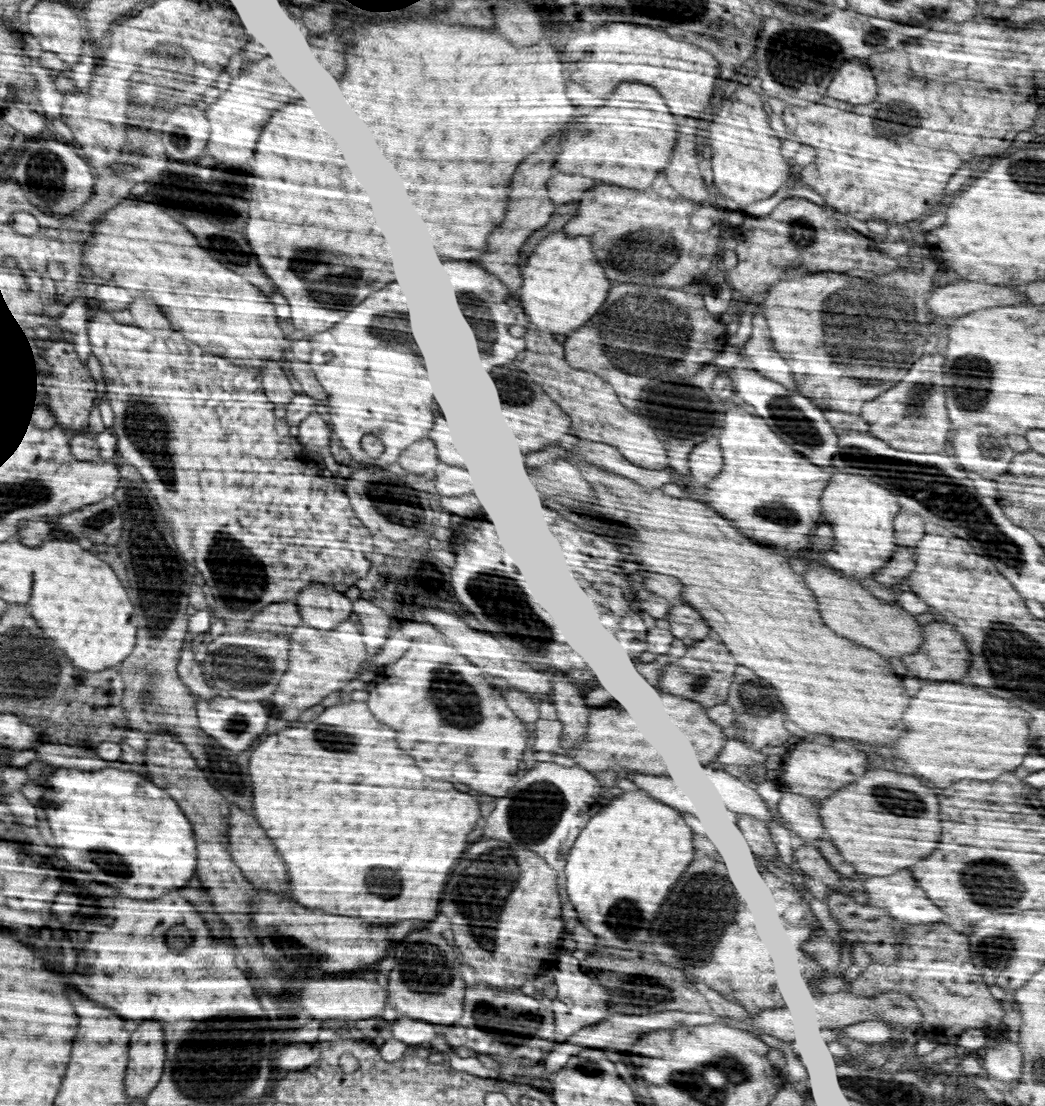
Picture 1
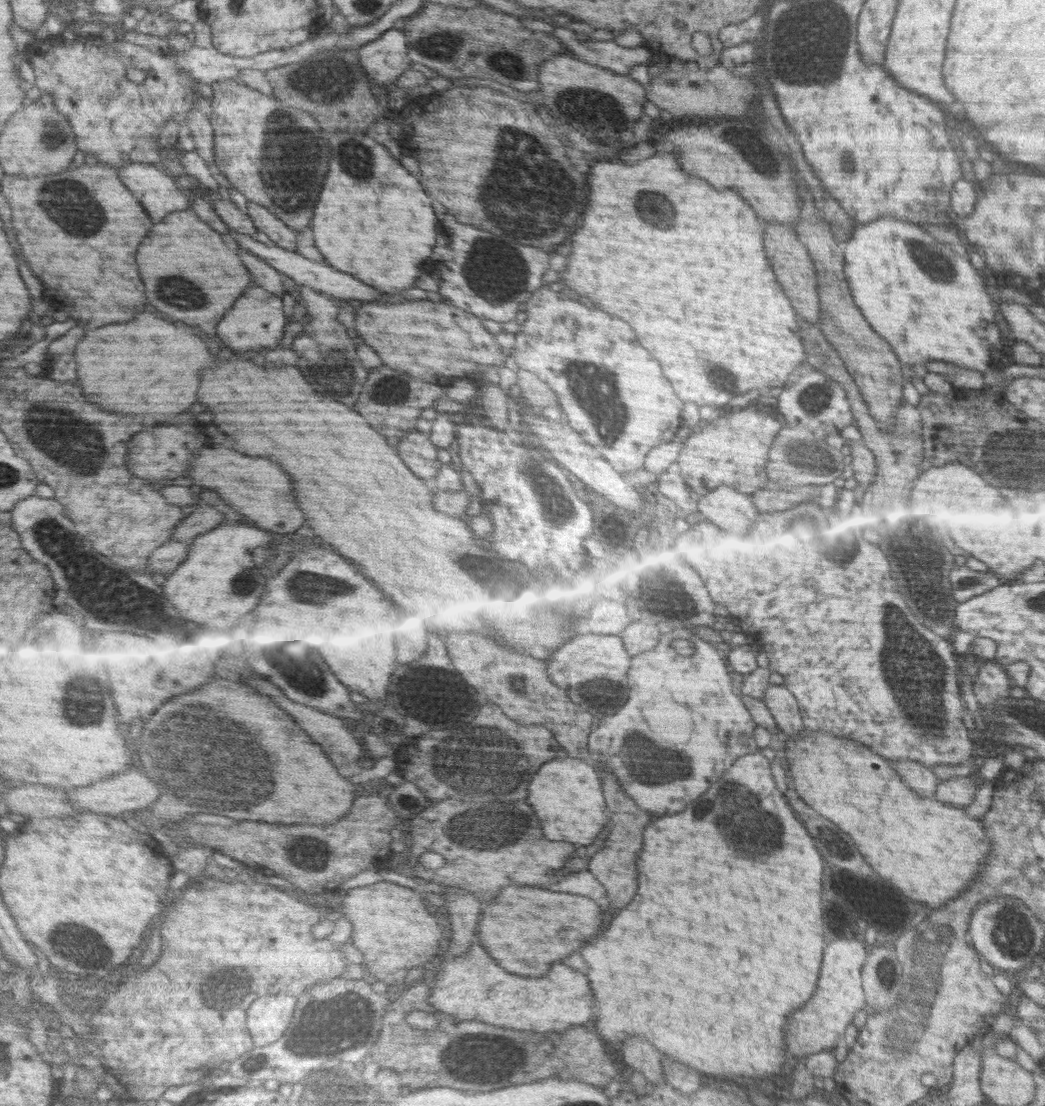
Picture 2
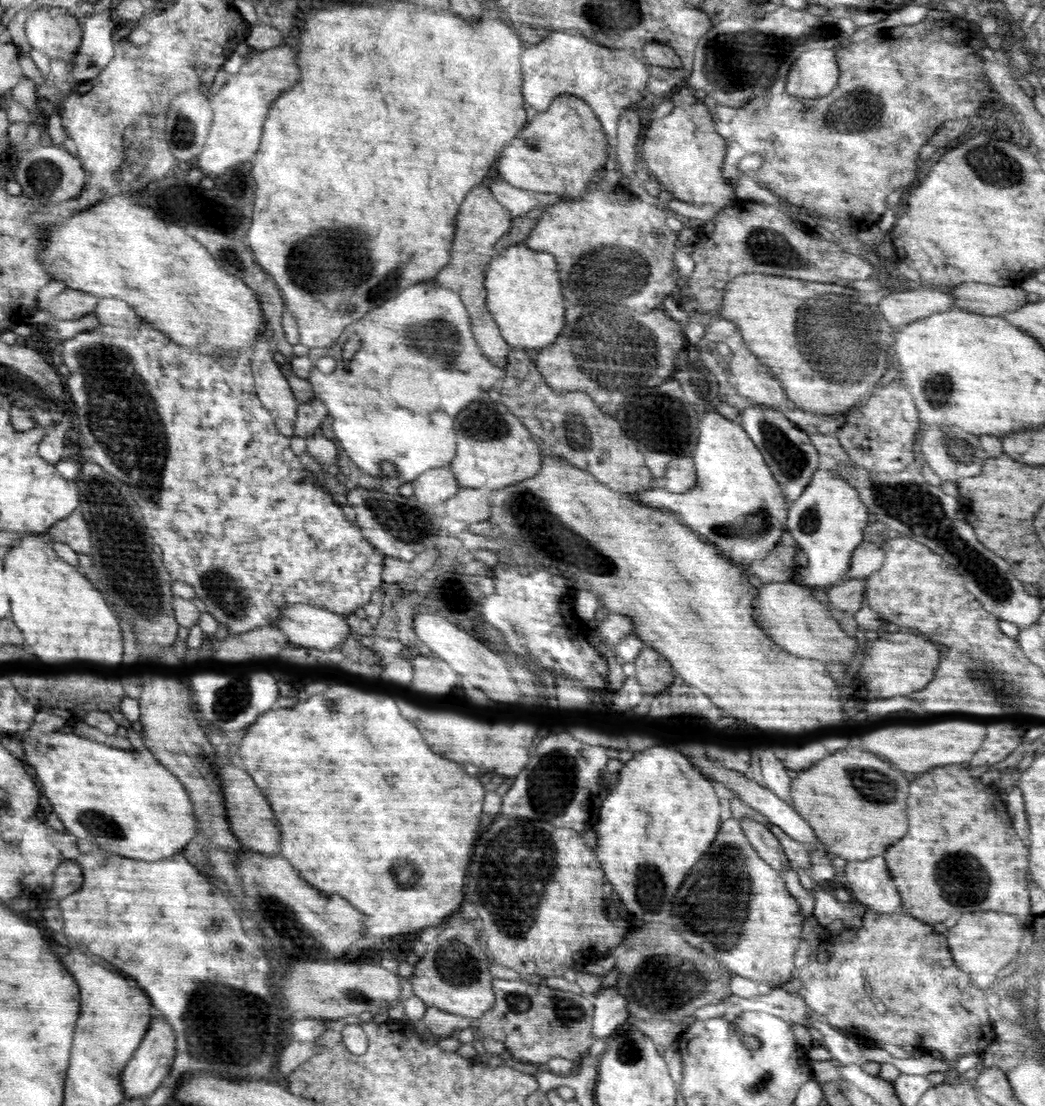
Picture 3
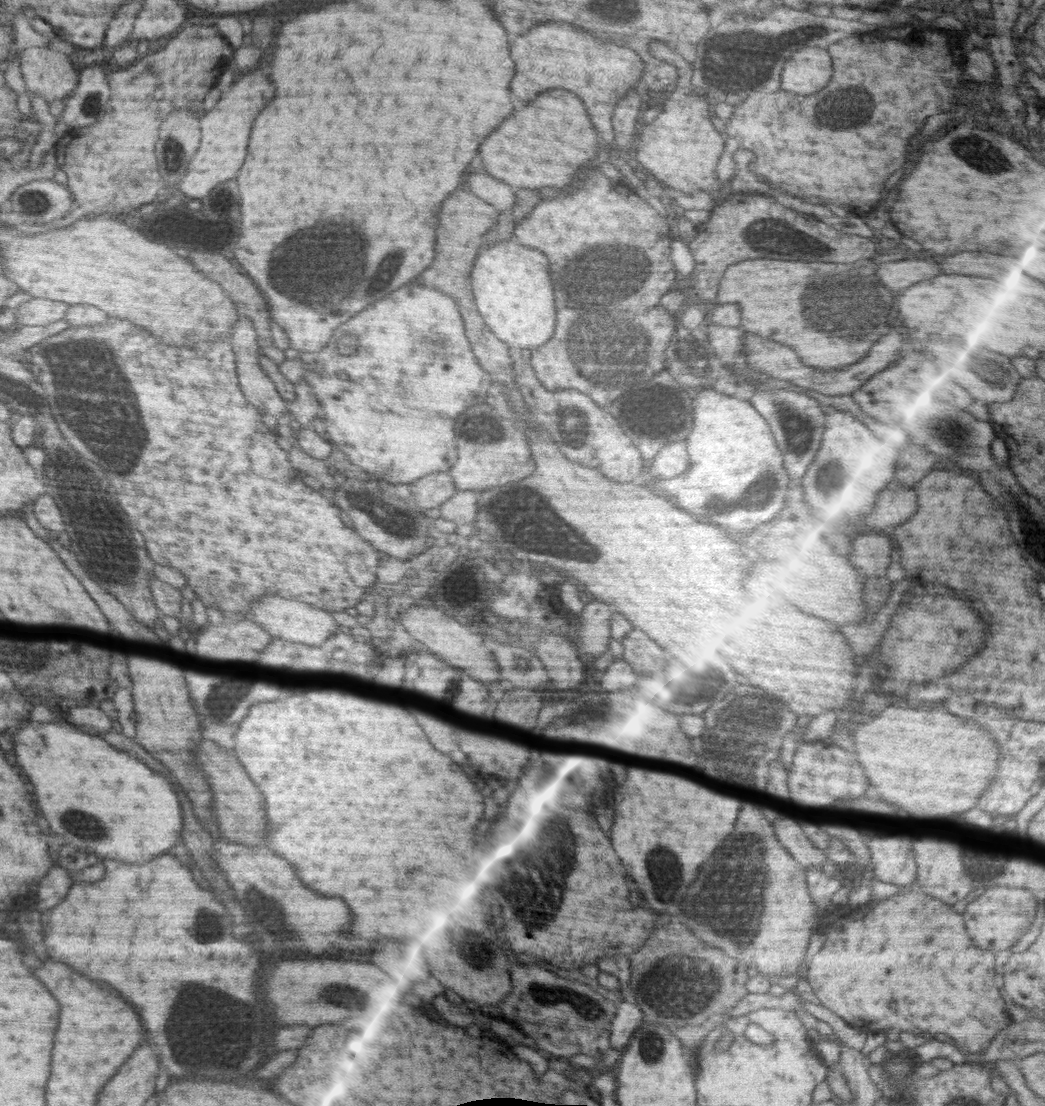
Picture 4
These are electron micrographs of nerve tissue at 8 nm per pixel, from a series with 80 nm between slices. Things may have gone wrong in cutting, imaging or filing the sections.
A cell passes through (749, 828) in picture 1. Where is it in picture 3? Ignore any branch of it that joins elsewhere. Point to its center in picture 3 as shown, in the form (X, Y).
(765, 843)

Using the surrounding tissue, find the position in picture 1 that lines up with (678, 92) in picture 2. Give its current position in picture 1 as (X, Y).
(352, 996)

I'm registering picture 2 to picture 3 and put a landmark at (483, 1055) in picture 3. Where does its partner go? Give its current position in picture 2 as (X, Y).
(558, 24)

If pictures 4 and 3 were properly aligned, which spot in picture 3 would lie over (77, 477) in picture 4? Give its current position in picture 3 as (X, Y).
(104, 492)

